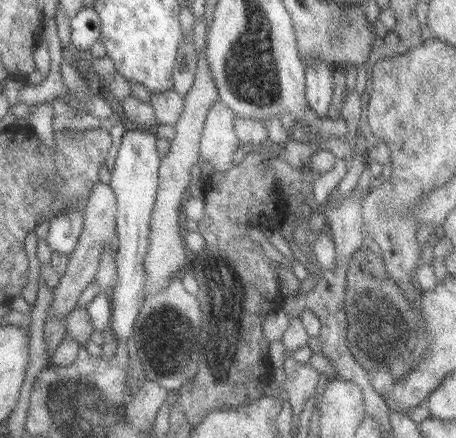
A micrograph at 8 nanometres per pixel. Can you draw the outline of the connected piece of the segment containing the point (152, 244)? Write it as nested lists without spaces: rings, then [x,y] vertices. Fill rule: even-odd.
[[[203,49],[198,54],[194,79],[182,99],[183,108],[173,125],[174,135],[167,153],[160,157],[158,166],[157,190],[150,214],[147,250],[145,256],[143,256],[143,271],[145,271],[143,300],[146,300],[148,294],[163,291],[169,285],[169,281],[180,279],[180,276],[190,269],[190,259],[187,257],[185,248],[183,248],[183,242],[181,242],[181,236],[184,234],[181,226],[179,226],[179,213],[182,208],[181,200],[185,198],[187,184],[192,178],[190,175],[191,166],[195,162],[199,162],[197,160],[199,158],[198,142],[200,141],[206,112],[218,100],[217,89],[209,72]]]

